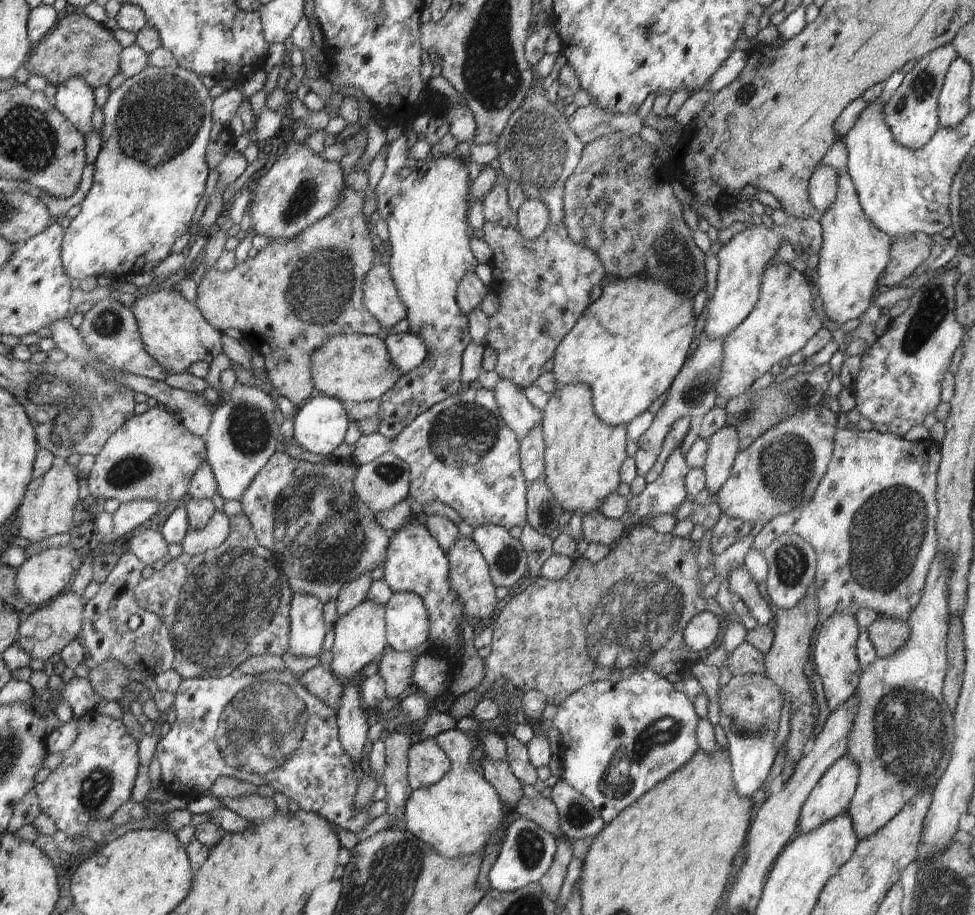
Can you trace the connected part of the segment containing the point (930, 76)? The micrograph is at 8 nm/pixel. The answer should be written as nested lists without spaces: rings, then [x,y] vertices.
[[[952,44],[942,46],[922,60],[916,62],[914,68],[905,75],[904,81],[894,95],[885,104],[884,122],[890,128],[892,138],[908,148],[908,150],[918,151],[922,146],[926,146],[936,134],[939,128],[938,98],[944,85],[946,72],[950,64],[956,60],[958,54],[955,52]]]

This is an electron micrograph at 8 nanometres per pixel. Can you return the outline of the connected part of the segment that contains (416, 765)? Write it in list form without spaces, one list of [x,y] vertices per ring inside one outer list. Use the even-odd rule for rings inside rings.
[[[434,737],[426,738],[426,740],[423,738],[415,740],[408,750],[407,760],[407,776],[412,791],[430,784],[436,784],[438,780],[441,780],[448,773],[452,766],[450,758],[436,744]]]

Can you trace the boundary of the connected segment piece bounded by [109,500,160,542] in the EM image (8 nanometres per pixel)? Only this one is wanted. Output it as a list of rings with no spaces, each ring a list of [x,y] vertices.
[[[132,500],[132,502],[122,503],[118,510],[112,514],[114,532],[112,532],[109,542],[124,541],[126,533],[132,532],[150,520],[158,511],[159,505],[154,500]]]

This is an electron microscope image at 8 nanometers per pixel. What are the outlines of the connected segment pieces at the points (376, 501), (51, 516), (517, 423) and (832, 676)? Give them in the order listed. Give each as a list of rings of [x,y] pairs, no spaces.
[[[387,453],[358,467],[350,493],[355,493],[376,514],[405,501],[409,497],[409,481],[407,465],[394,454]]]
[[[67,460],[58,461],[42,478],[32,479],[15,514],[21,523],[19,536],[37,543],[56,534],[70,533],[74,521],[74,506],[79,500],[78,494],[78,470]]]
[[[500,378],[494,386],[494,395],[504,423],[518,438],[526,437],[526,434],[542,426],[543,411],[534,408],[514,382]]]
[[[834,612],[820,630],[820,636],[814,644],[814,659],[816,672],[824,685],[828,706],[834,711],[838,704],[849,700],[856,693],[856,686],[862,674],[863,667],[856,658],[856,646],[862,630],[854,614]]]

